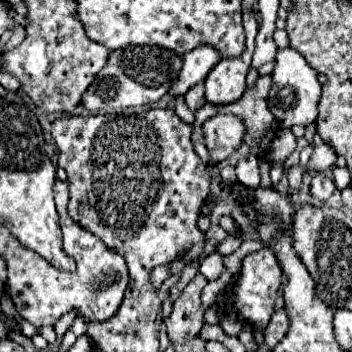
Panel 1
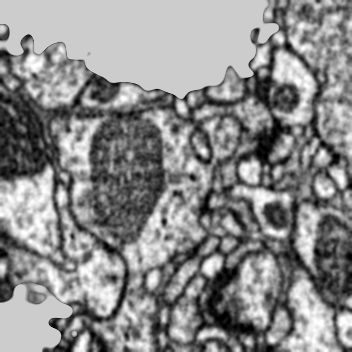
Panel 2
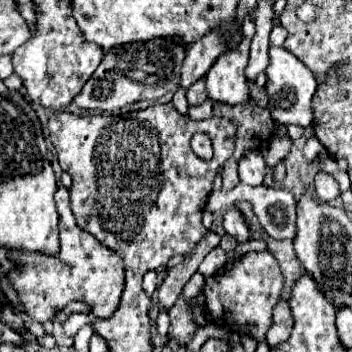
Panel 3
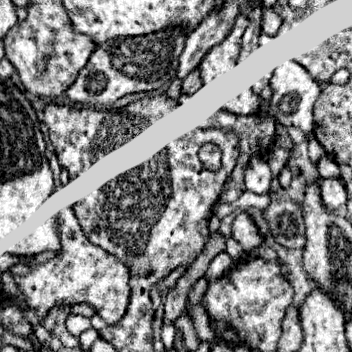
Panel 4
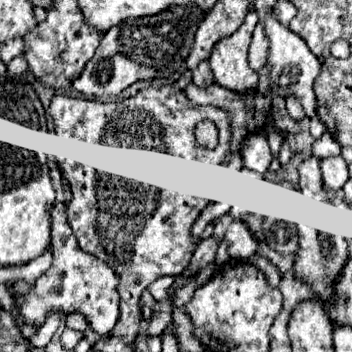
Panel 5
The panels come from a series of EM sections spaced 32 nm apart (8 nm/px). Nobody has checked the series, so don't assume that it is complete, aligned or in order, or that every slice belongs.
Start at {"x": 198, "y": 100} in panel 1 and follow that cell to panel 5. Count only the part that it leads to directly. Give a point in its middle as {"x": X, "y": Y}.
{"x": 202, "y": 76}

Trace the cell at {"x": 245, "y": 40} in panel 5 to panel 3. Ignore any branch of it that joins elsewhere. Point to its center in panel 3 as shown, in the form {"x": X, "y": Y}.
{"x": 226, "y": 82}

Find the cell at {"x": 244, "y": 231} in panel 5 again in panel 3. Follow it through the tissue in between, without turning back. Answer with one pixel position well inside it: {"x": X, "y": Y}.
{"x": 234, "y": 222}

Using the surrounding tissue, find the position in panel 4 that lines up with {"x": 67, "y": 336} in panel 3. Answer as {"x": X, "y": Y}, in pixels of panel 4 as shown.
{"x": 70, "y": 340}

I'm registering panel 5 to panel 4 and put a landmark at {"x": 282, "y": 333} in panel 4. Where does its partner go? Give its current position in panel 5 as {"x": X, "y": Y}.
{"x": 269, "y": 341}

